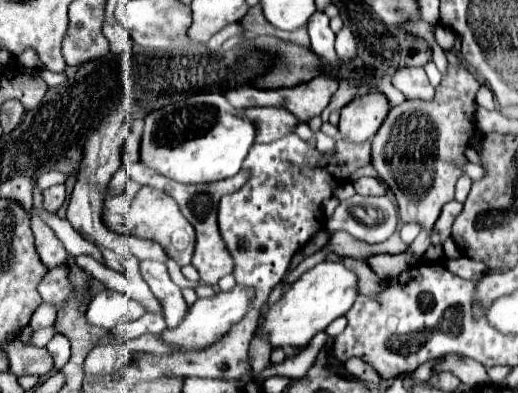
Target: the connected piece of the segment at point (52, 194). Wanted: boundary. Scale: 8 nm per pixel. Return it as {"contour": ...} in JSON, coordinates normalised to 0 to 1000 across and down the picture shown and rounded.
{"contour":[[[100,471],[100,476],[93,476],[85,486],[85,527],[89,527],[89,537],[97,537],[97,542],[112,537],[112,527],[124,517],[124,491],[127,491],[124,471]]]}

